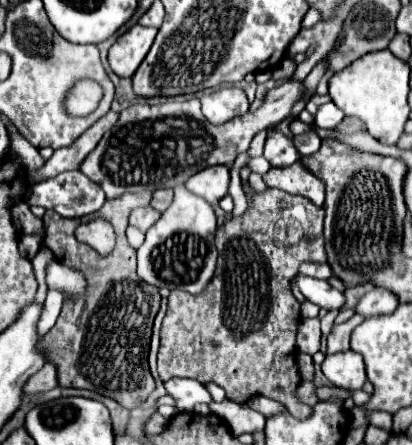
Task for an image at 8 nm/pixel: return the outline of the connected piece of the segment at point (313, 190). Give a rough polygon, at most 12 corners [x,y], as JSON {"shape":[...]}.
{"shape":[[302,164],[270,168],[264,182],[324,204],[324,182]]}

